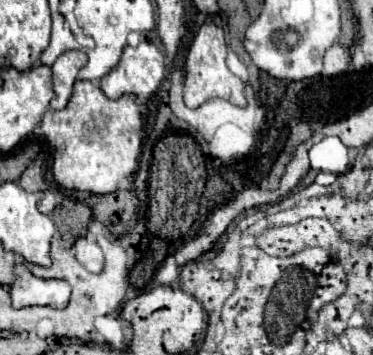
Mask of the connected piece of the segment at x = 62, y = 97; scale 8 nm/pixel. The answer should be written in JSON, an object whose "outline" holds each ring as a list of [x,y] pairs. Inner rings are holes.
{"outline":[[[70,50],[64,52],[52,66],[52,76],[54,76],[54,90],[56,90],[56,98],[52,102],[52,106],[56,110],[62,110],[74,90],[74,82],[76,76],[80,72],[80,68],[88,62],[88,56],[82,50]]]}

